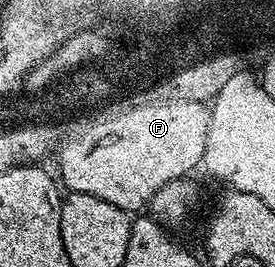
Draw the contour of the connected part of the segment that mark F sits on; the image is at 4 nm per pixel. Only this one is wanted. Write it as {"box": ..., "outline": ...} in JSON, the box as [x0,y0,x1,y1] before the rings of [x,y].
{"box":[57,100,210,214],"outline":[[[161,100],[158,104],[135,104],[135,108],[96,121],[75,140],[67,139],[57,153],[61,183],[66,183],[70,192],[104,198],[104,202],[112,202],[127,214],[145,209],[165,184],[189,177],[190,171],[202,164],[210,126],[210,109],[200,102]]]}

